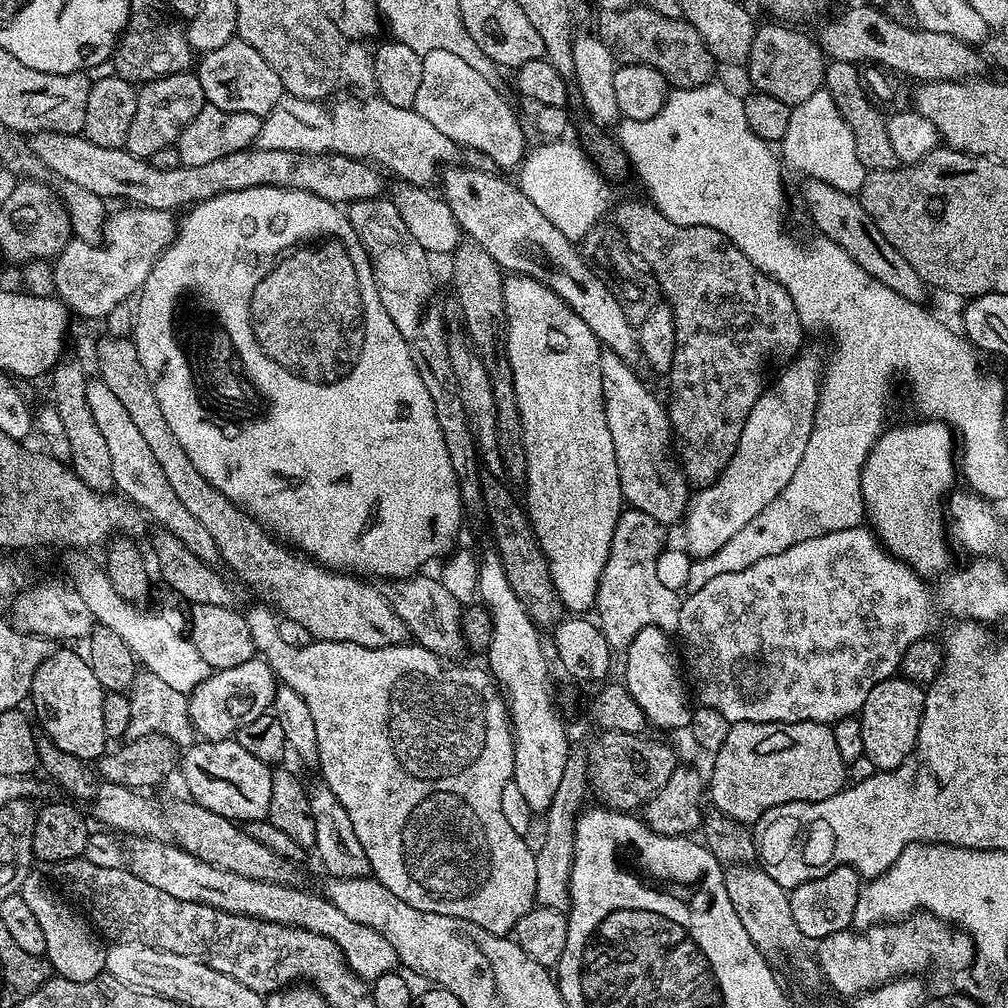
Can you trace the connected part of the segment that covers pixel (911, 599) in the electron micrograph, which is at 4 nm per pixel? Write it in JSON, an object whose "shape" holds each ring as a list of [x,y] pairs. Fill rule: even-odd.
{"shape":[[[861,526],[859,528],[851,528],[850,530],[838,530],[837,532],[827,532],[824,536],[818,536],[814,540],[803,540],[800,544],[787,548],[782,554],[776,554],[770,558],[764,558],[762,562],[756,562],[754,566],[750,566],[746,570],[738,570],[737,572],[723,572],[717,576],[712,576],[710,582],[706,582],[706,586],[702,586],[702,590],[697,592],[688,592],[683,597],[680,606],[680,626],[678,629],[678,640],[684,643],[684,652],[682,648],[682,656],[686,661],[686,668],[692,671],[692,676],[696,679],[696,692],[700,695],[699,703],[706,707],[718,710],[719,714],[732,724],[738,722],[758,722],[759,724],[793,724],[794,722],[802,722],[803,720],[813,720],[819,724],[827,724],[829,726],[836,721],[846,718],[847,716],[856,716],[860,711],[860,707],[866,702],[866,694],[870,694],[870,690],[874,690],[874,686],[878,686],[878,682],[893,679],[899,673],[900,664],[904,661],[906,650],[910,650],[910,646],[914,646],[914,642],[925,639],[940,624],[940,608],[936,605],[936,596],[928,589],[929,581],[921,576],[919,572],[915,572],[905,560],[897,560],[891,552],[885,550],[875,531],[871,527]]]}

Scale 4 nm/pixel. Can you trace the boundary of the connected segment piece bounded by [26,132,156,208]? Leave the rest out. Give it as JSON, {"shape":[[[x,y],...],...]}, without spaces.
{"shape":[[[34,132],[27,137],[26,147],[40,159],[41,165],[63,182],[74,182],[74,186],[83,186],[90,194],[105,198],[113,196],[120,202],[131,202],[141,208],[153,207],[152,180],[156,174],[154,166],[146,160],[139,160],[134,154],[123,148],[94,146],[83,136],[77,134],[58,134],[57,132]]]}

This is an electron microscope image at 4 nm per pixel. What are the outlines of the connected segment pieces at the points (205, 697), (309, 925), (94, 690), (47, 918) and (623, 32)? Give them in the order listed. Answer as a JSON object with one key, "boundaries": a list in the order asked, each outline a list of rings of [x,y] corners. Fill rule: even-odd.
{"boundaries":[[[[263,658],[242,662],[242,666],[230,666],[213,671],[202,686],[188,696],[188,723],[195,735],[204,740],[227,740],[235,737],[236,731],[246,722],[265,715],[271,709],[278,681],[276,673]]],[[[132,836],[129,841],[126,844],[127,867],[138,878],[142,878],[142,882],[150,882],[150,886],[170,894],[170,898],[209,904],[223,912],[252,916],[256,920],[269,920],[275,924],[289,924],[322,934],[334,941],[338,950],[342,950],[348,969],[369,982],[382,978],[382,974],[387,972],[397,971],[394,946],[390,946],[390,942],[386,942],[378,930],[370,930],[370,926],[362,926],[362,922],[346,918],[346,914],[342,914],[342,910],[338,910],[338,906],[334,906],[319,891],[307,892],[304,886],[271,884],[232,874],[228,870],[210,866],[175,842],[166,844],[162,838]]],[[[53,650],[34,674],[30,704],[40,715],[43,735],[48,736],[58,750],[66,750],[66,754],[74,754],[74,758],[85,762],[96,762],[106,751],[102,726],[104,694],[104,687],[94,678],[94,670],[81,653],[79,656],[76,652]]],[[[33,870],[24,879],[18,893],[42,925],[42,935],[46,937],[44,956],[52,963],[53,973],[70,982],[90,982],[90,978],[105,975],[104,963],[108,957],[105,941],[98,935],[97,929],[57,891],[54,884],[53,888],[39,870]]],[[[633,6],[626,10],[600,12],[598,35],[602,43],[612,51],[620,64],[641,64],[658,70],[668,79],[673,89],[697,88],[709,83],[718,69],[718,61],[702,42],[698,30],[687,19],[663,17],[645,6]]]]}

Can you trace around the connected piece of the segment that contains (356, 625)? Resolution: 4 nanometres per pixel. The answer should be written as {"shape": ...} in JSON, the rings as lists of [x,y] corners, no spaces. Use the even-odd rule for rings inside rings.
{"shape":[[[105,335],[103,339],[104,341],[101,339],[97,343],[95,351],[95,355],[100,356],[99,379],[115,393],[115,397],[122,402],[122,407],[130,413],[130,419],[134,421],[134,426],[138,426],[142,439],[150,445],[150,451],[154,453],[158,466],[162,466],[162,474],[166,474],[170,486],[174,486],[174,494],[178,494],[182,506],[186,506],[186,510],[190,510],[190,514],[194,514],[194,518],[198,518],[198,522],[206,526],[210,538],[214,538],[214,542],[220,547],[220,560],[223,563],[228,563],[252,587],[268,592],[275,611],[283,619],[298,622],[298,626],[304,627],[313,640],[354,642],[367,648],[385,648],[409,643],[410,635],[406,624],[388,604],[383,591],[372,585],[375,583],[365,582],[340,570],[329,570],[323,564],[317,564],[315,560],[293,550],[287,543],[274,538],[273,533],[250,513],[230,502],[228,496],[222,494],[222,490],[210,486],[210,482],[206,482],[206,478],[198,474],[194,462],[190,462],[190,454],[182,450],[182,442],[174,435],[174,430],[170,430],[166,414],[162,414],[162,406],[158,406],[158,394],[154,394],[154,386],[150,386],[150,378],[146,378],[146,370],[142,370],[135,343],[123,336]]]}

